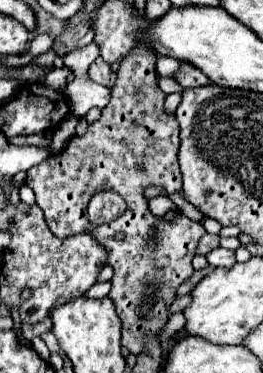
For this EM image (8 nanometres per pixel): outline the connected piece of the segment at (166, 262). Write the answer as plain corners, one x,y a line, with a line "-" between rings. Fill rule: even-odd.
136,39
130,55
120,63
116,85
112,87
112,99
104,107
98,121
88,125
88,131
82,137
72,137
70,143
64,147
64,151
52,155
46,159
46,163
40,163
38,167
32,167
28,171
26,185
36,195
36,205
44,211
46,223
50,231
56,237
68,237
82,231
92,231
94,237
106,245
108,249
108,263
114,267
112,277
112,289
108,297
116,305
116,313
122,321
122,347
126,347
130,353
140,355
146,349
148,337
160,337
164,325
168,323
168,309
176,297
176,289
194,273
192,257
196,255
196,245
200,237
206,233
202,223
196,223
184,215
174,215
172,221
166,221
162,217
156,217
150,213
148,197
144,191
148,187
160,187
166,193
180,191
182,187
182,175
178,165
178,123
174,115
166,115
164,111
164,93
156,85
154,75
154,61
156,55
150,51
150,45
142,39
-
100,191
114,191
120,193
128,205
122,217
114,219
110,225
100,225
96,229
90,227
86,217
86,207
92,195
-
122,233
124,239
116,239
116,235

